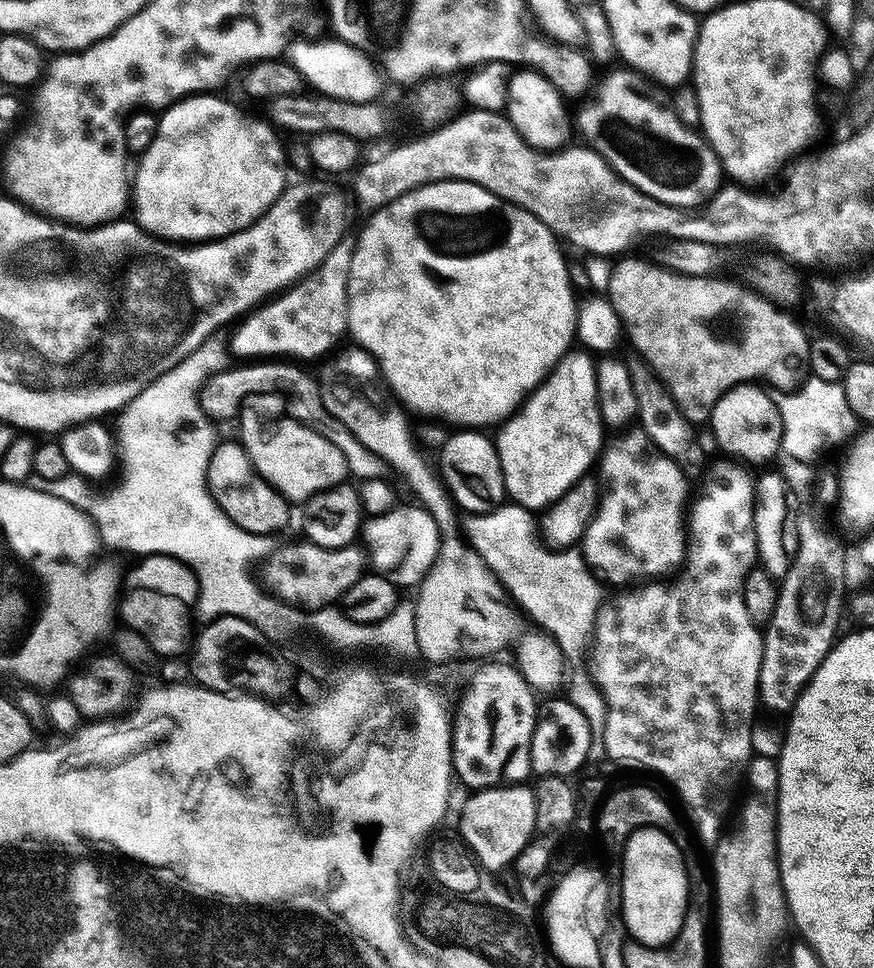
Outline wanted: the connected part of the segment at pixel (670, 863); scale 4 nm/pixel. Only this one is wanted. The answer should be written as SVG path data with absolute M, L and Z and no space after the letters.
M661 827L639 828L626 840L622 858L622 904L627 935L635 943L663 948L672 943L688 910L685 853Z

